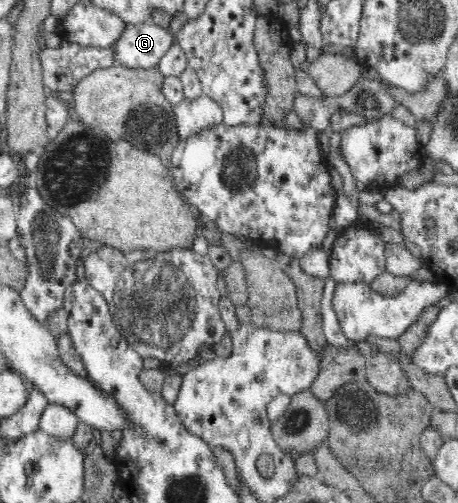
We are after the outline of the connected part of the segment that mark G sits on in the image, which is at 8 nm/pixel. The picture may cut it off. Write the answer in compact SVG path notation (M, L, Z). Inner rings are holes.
M153 22L124 23L119 38L112 42L112 60L117 66L127 69L157 68L160 58L175 42L174 35Z

